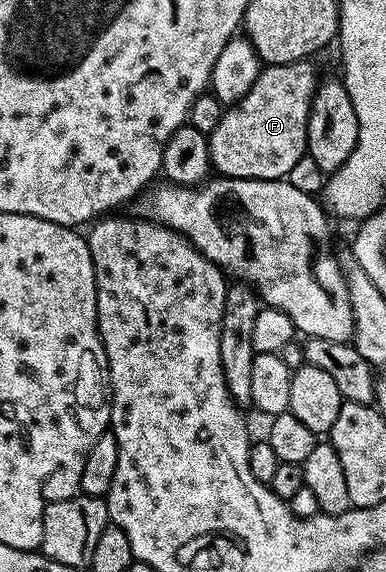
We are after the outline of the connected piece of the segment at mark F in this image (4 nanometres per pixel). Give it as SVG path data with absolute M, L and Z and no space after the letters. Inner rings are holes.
M306 59L260 68L251 90L224 112L221 123L217 123L217 127L209 135L210 168L216 174L258 181L278 181L286 178L289 171L293 171L297 159L307 153L307 121L310 119L311 103L317 86L315 69L310 63Z

